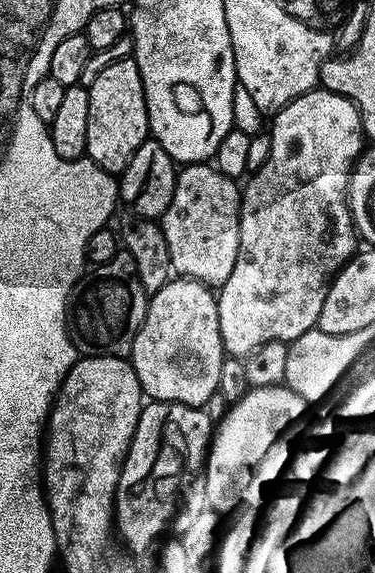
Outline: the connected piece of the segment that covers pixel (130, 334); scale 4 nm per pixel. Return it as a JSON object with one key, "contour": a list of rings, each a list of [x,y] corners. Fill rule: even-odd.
{"contour":[[[126,251],[115,253],[109,259],[109,263],[88,268],[75,282],[71,294],[67,296],[67,327],[76,350],[83,355],[126,358],[130,354],[132,343],[135,342],[135,333],[147,314],[148,300],[149,294],[139,282],[133,255],[129,255]]]}

